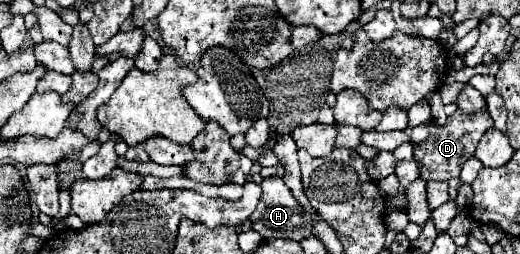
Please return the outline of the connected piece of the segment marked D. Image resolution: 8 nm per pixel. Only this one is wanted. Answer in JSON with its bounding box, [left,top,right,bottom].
[413,108,494,181]

